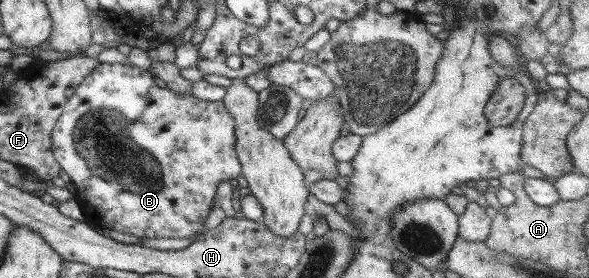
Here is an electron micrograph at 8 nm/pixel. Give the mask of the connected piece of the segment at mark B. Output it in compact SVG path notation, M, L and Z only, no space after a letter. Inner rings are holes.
M101 63L98 68L94 69L93 73L90 73L88 77L82 81L82 84L77 87L74 95L68 99L66 102L64 112L61 114L61 117L58 119L54 130L52 131L52 151L53 155L56 158L56 161L60 164L60 167L68 173L71 178L71 183L74 184L74 188L72 189L74 192L75 200L79 202L79 205L83 211L83 215L85 216L86 222L91 224L96 229L100 228L110 228L114 229L114 231L120 231L120 233L130 233L130 235L136 235L139 239L154 239L160 237L173 237L177 238L190 238L196 234L204 233L206 231L206 220L208 219L208 214L210 213L210 209L212 209L212 205L214 204L214 199L217 193L217 188L222 183L222 181L228 182L232 179L237 179L238 175L241 173L241 163L238 161L236 155L236 135L235 135L235 122L234 117L226 110L226 107L223 101L202 101L193 97L191 94L187 95L186 93L175 93L170 89L164 87L162 84L156 81L156 78L149 73L149 71L145 71L145 69L138 68L132 65L122 65L122 63Z

